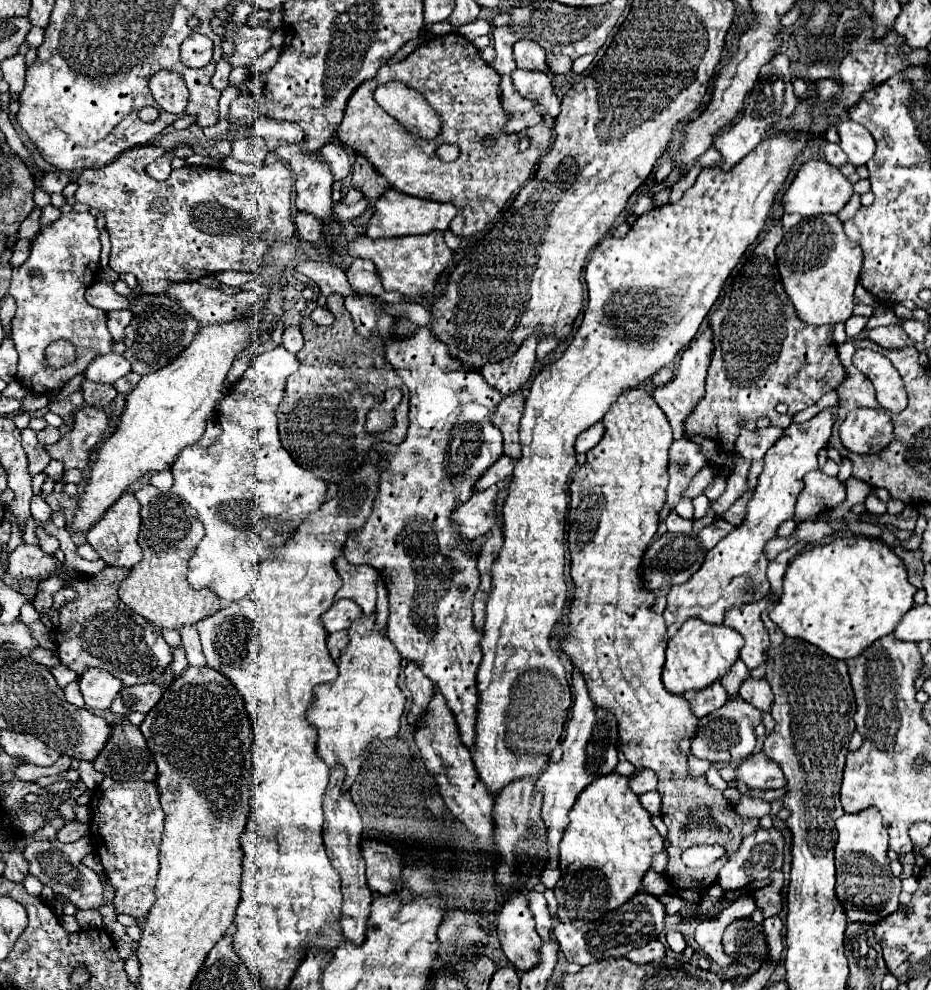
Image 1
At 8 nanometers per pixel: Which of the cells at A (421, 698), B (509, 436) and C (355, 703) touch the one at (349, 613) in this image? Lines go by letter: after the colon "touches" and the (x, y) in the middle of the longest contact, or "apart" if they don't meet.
A: apart
B: apart
C: touches (354, 620)

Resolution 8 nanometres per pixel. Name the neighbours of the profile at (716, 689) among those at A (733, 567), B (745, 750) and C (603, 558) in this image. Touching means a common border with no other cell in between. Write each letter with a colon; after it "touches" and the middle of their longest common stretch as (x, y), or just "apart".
A: apart
B: touches (715, 709)
C: touches (689, 706)

